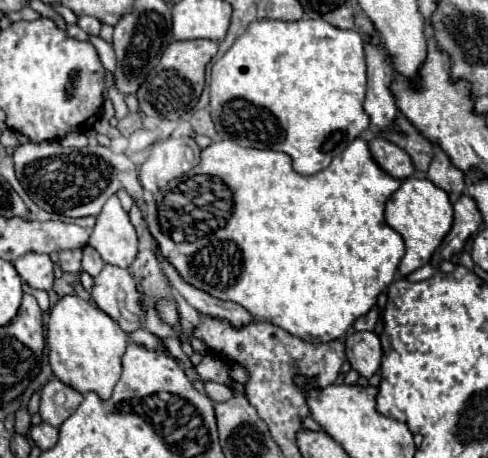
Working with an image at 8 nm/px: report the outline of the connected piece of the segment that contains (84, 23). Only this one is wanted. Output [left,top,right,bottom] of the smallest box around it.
[77,17,101,35]

